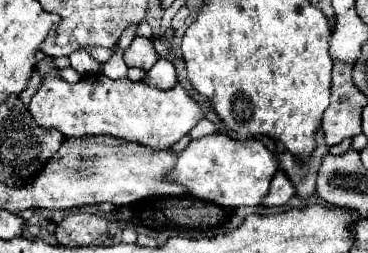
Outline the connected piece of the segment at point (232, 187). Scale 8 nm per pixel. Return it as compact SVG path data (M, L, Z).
M213 133L201 139L193 139L179 153L179 159L169 173L169 179L185 185L193 197L199 197L203 201L221 207L241 207L259 205L261 199L267 195L275 173L277 159L259 139L237 141L223 133Z

